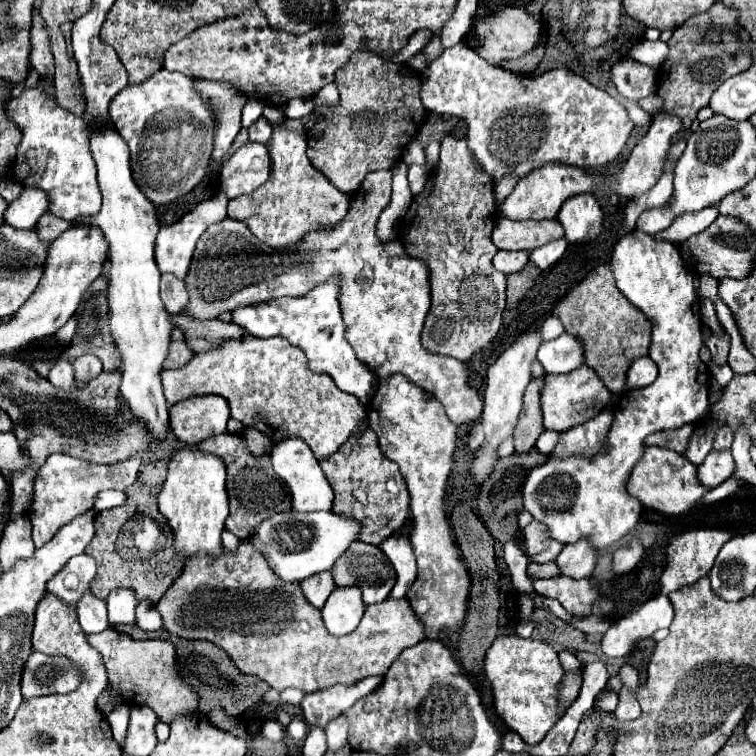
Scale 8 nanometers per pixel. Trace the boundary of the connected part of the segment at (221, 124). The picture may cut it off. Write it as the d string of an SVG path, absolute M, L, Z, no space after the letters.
M207 78L193 80L195 92L211 106L215 116L215 138L213 138L213 158L221 160L241 130L241 112L249 98L243 98L231 82L217 82Z

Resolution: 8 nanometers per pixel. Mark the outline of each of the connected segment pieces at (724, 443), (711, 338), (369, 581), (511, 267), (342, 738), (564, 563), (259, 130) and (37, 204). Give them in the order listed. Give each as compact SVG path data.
M727 424L717 426L717 430L715 430L715 440L713 440L713 448L715 448L715 450L729 448L731 442L733 442L733 430L731 430Z
M723 330L723 334L709 332L707 338L705 338L705 346L711 350L711 356L713 356L715 364L725 364L727 362L729 344L731 344L731 336L725 330Z
M355 542L331 568L337 586L357 586L363 592L363 602L383 602L393 590L393 566L389 558L373 544Z
M499 250L493 258L493 266L503 274L513 274L513 272L519 272L527 264L527 260L529 260L529 252Z
M343 714L339 718L333 718L325 730L327 730L327 746L329 748L337 750L343 744L347 744L347 720L343 718Z
M581 538L579 542L567 544L555 562L561 568L561 574L579 580L579 578L591 578L597 560L599 560L599 550L595 550L591 542Z
M261 116L259 120L255 120L255 122L249 126L249 140L267 144L269 136L271 136L271 124L269 124L263 116Z
M23 188L21 198L17 198L15 202L11 202L3 214L3 222L7 222L13 228L21 228L21 230L31 230L39 216L43 216L47 212L47 196L41 190L35 188Z

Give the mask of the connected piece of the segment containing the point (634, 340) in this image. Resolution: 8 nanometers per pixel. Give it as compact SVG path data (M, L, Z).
M597 266L581 284L577 284L553 310L567 334L579 338L585 348L585 366L591 366L601 382L613 392L625 390L625 374L631 362L645 356L651 340L651 324L615 286L611 266Z

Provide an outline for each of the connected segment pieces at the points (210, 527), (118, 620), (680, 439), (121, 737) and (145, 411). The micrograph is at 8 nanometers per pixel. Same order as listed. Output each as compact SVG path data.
M179 448L175 458L169 460L169 474L159 492L159 512L167 518L175 532L175 548L183 558L191 558L197 552L217 554L221 548L221 532L225 518L229 516L227 492L225 492L225 466L215 454L201 450Z
M111 590L107 596L109 624L133 624L135 622L135 590Z
M685 424L677 430L665 430L665 432L651 434L651 436L645 438L645 444L647 446L655 444L655 446L661 446L661 448L669 448L669 450L675 450L679 454L685 454L693 432L695 432L695 424Z
M123 704L121 708L113 710L109 716L107 716L107 722L113 730L113 738L119 742L121 750L123 750L123 742L125 742L125 732L127 732L127 722L129 722L129 706Z
M107 122L107 126L95 126L95 130L89 130L89 148L97 166L99 190L103 194L103 206L99 214L91 218L91 222L97 224L109 240L109 328L121 354L121 394L135 416L143 420L149 430L159 434L161 442L155 444L155 448L169 456L179 446L179 442L169 428L167 400L163 396L159 378L173 330L169 312L159 298L161 274L153 256L153 242L159 230L159 220L155 214L155 206L145 198L131 176L127 144L111 122Z

